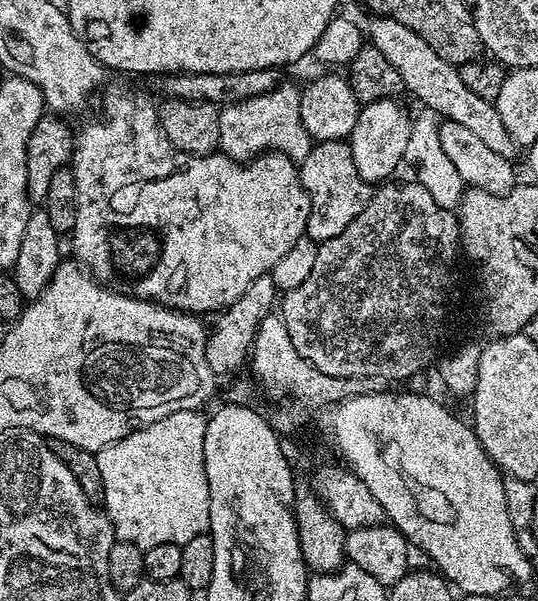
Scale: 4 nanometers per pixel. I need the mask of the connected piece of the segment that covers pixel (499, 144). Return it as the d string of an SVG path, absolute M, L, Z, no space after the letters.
M377 16L371 17L369 20L371 21L370 34L368 30L369 41L376 48L380 48L380 52L388 59L388 64L392 64L392 68L396 68L396 72L400 72L403 87L407 91L411 90L426 105L423 107L427 111L437 114L439 119L447 122L464 124L464 128L469 128L487 148L492 148L492 152L498 152L500 156L509 159L515 157L516 147L512 136L508 136L508 128L504 128L504 122L500 120L500 112L492 102L476 96L476 92L472 92L472 88L468 88L468 84L464 84L464 80L460 80L457 66L454 66L451 62L440 60L440 56L436 56L436 52L432 52L432 48L428 48L428 44L424 44L422 37L416 32L412 32L412 28L404 28L404 24L400 24L400 20Z

